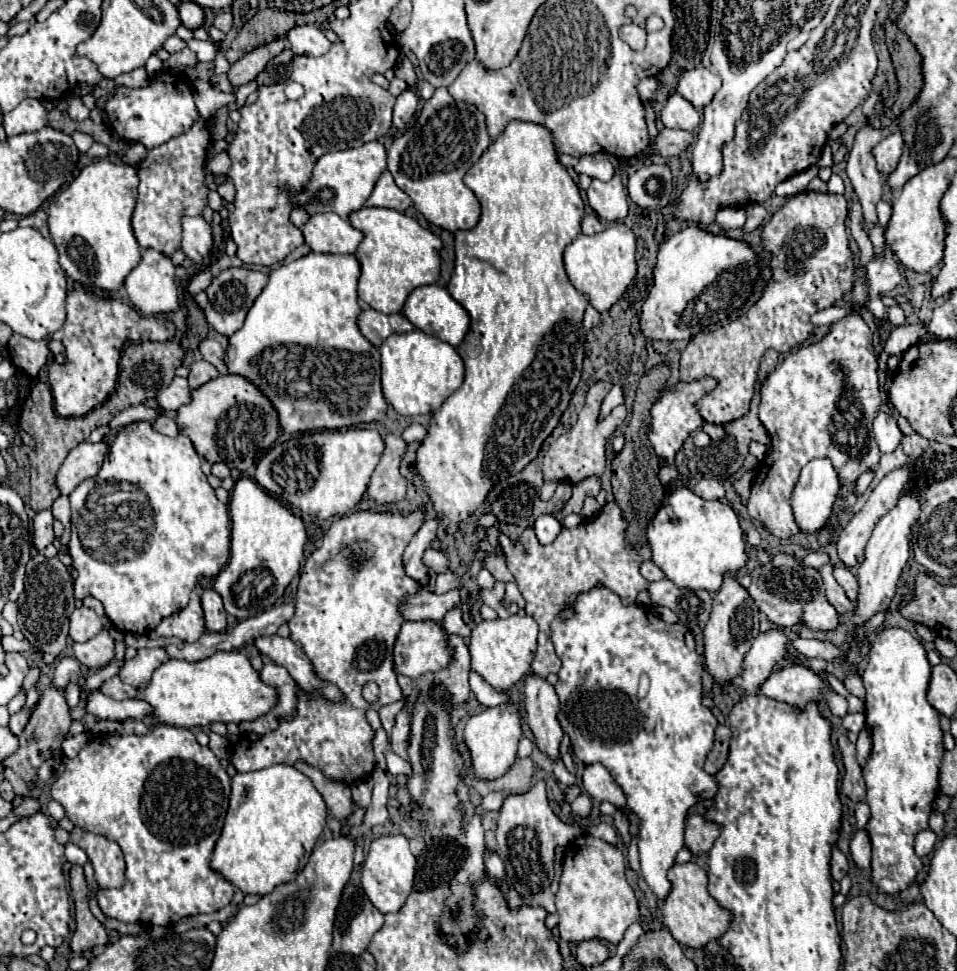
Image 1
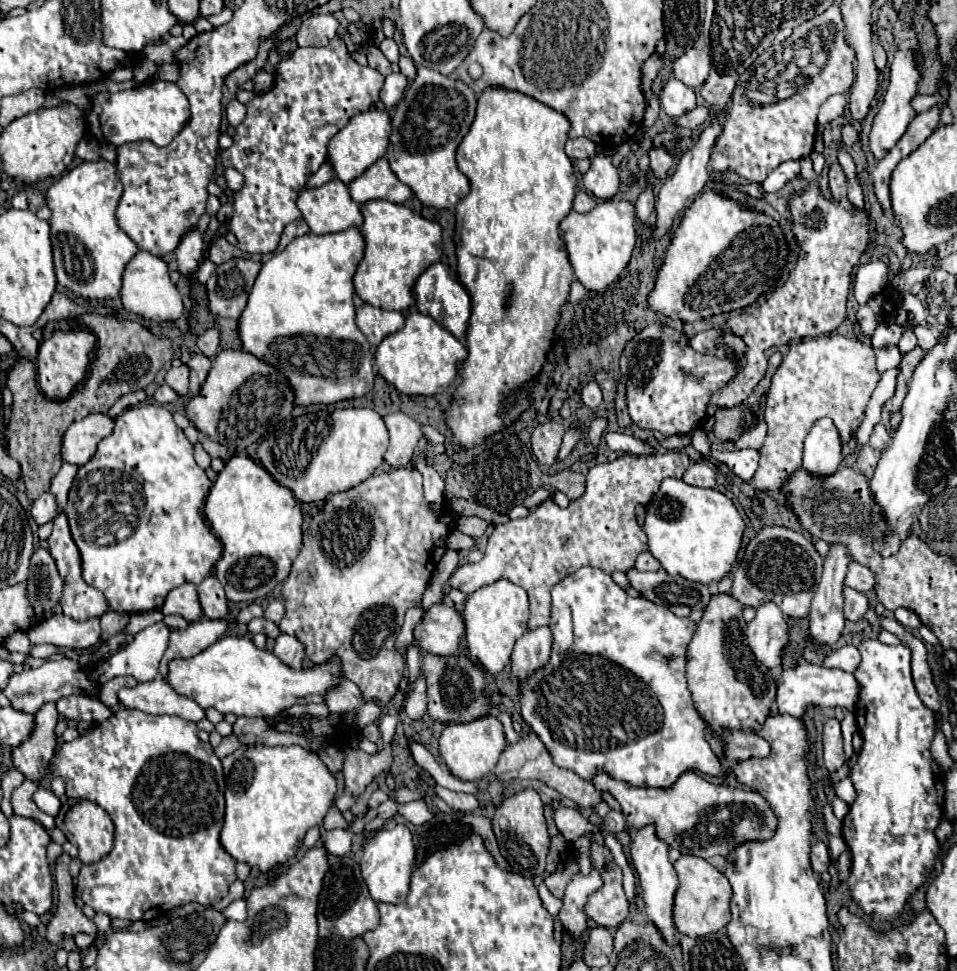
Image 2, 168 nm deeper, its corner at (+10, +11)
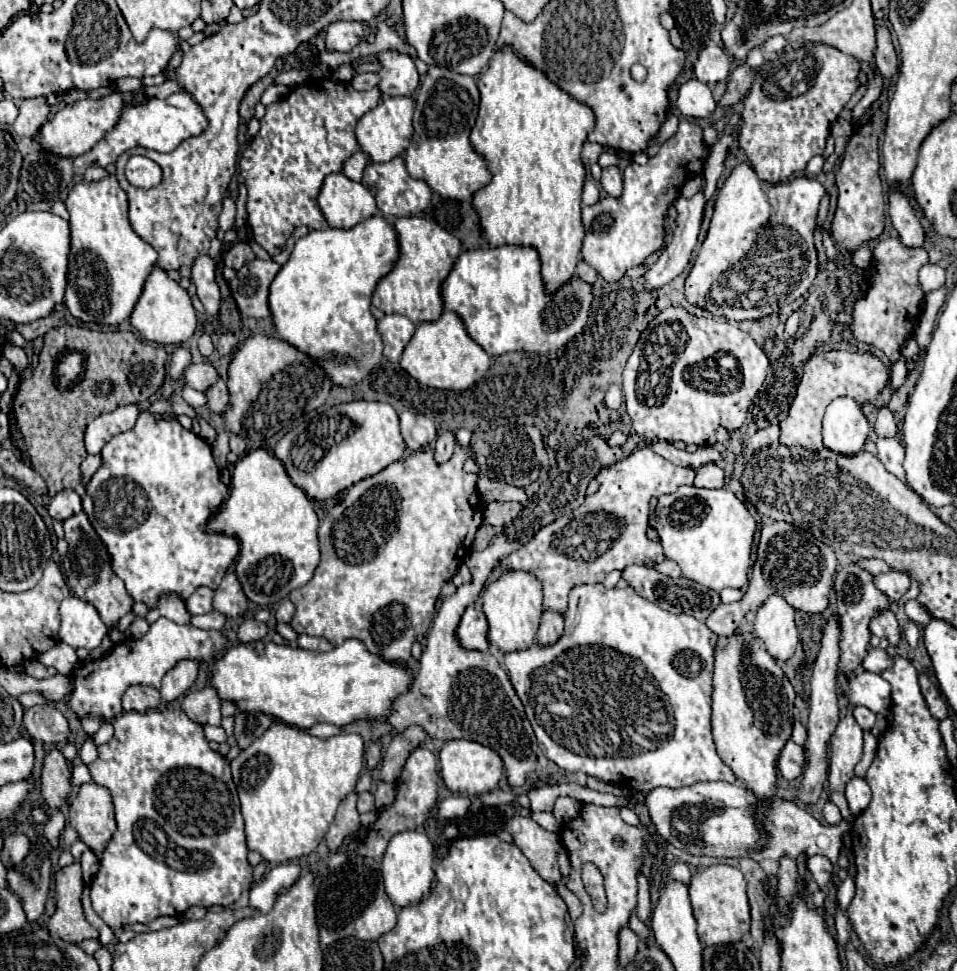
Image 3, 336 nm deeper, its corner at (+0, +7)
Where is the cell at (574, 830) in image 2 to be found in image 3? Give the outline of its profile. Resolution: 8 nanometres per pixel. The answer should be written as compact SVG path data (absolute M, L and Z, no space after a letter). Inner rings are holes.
M642 872L638 875L638 904L636 914L643 922L652 914L649 882Z

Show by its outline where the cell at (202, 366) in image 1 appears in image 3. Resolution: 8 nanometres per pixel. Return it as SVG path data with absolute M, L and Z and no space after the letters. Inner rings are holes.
M218 379L218 383L212 385L206 393L208 393L208 407L210 407L210 411L216 413L216 415L224 415L224 409L228 407L228 401L230 401L230 393L228 393L226 381Z

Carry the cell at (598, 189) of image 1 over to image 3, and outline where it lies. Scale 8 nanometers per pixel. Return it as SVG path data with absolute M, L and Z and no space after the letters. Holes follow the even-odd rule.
M606 167L602 169L602 179L600 179L604 191L612 197L620 197L622 193L622 171L618 167Z

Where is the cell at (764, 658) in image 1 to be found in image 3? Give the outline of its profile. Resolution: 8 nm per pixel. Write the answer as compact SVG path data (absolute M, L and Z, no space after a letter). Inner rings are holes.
M770 595L756 611L754 633L764 641L774 659L786 661L794 655L798 645L798 629L794 623L796 609L780 595Z

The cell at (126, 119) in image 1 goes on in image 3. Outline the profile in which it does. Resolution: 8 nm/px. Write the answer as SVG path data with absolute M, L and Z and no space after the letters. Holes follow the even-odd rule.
M174 93L168 99L156 99L152 97L148 103L144 105L136 105L136 107L126 107L122 111L120 121L116 123L114 131L110 131L94 149L90 149L88 153L82 153L80 157L74 157L74 171L76 175L84 175L84 171L90 165L98 165L98 167L108 167L110 163L114 163L124 151L134 149L134 147L146 147L146 149L154 149L160 153L170 153L174 151L184 139L196 137L200 135L204 129L208 127L208 119L202 111L202 107L188 95L188 93Z

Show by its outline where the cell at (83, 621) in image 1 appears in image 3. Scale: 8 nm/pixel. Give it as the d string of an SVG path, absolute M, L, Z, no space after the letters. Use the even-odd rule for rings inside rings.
M76 513L64 521L64 537L68 541L68 555L62 559L62 569L72 593L84 601L90 601L98 609L102 621L108 627L114 627L120 617L132 609L134 601L128 597L124 581L112 573L112 557L108 557L108 549L104 549L104 543L96 537L86 513Z

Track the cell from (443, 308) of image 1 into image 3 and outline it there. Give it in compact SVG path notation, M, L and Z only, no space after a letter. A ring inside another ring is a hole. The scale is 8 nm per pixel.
M500 245L460 253L452 273L442 285L442 299L446 309L456 311L462 317L468 335L488 355L510 351L548 355L564 347L584 329L594 295L592 285L576 275L554 295L546 293L536 249Z

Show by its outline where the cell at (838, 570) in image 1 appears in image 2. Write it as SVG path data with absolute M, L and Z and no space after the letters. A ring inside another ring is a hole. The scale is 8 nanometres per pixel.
M850 561L848 565L848 573L846 573L846 579L844 579L844 585L846 587L852 587L856 591L870 591L874 587L874 573L866 567L866 565L860 565L856 561Z

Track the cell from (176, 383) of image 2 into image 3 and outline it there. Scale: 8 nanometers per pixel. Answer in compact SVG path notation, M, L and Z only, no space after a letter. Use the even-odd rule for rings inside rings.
M192 363L186 371L184 371L184 379L186 379L186 385L190 385L192 389L198 389L198 391L206 391L208 387L212 387L216 381L218 381L220 373L216 371L216 367L212 363Z

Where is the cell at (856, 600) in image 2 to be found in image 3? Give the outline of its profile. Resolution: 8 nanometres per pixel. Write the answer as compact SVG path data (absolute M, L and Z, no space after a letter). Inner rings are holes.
M892 611L876 615L870 623L870 631L880 639L888 639L890 647L898 647L902 643L902 631L900 631L898 621Z

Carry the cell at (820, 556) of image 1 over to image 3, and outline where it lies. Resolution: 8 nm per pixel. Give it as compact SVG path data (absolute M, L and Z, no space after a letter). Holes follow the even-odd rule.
M866 559L866 561L860 561L860 565L862 565L862 567L866 567L868 571L872 571L874 575L894 571L894 569L892 569L888 563L884 563L884 561L880 561L880 559Z

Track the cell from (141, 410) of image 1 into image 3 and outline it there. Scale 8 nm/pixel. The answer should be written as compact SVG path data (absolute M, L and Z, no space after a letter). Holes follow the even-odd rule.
M184 385L184 389L182 389L182 399L190 405L190 407L202 407L202 405L206 405L206 393L202 393L202 391L196 391L196 389L192 389L192 387L188 387L188 385Z

